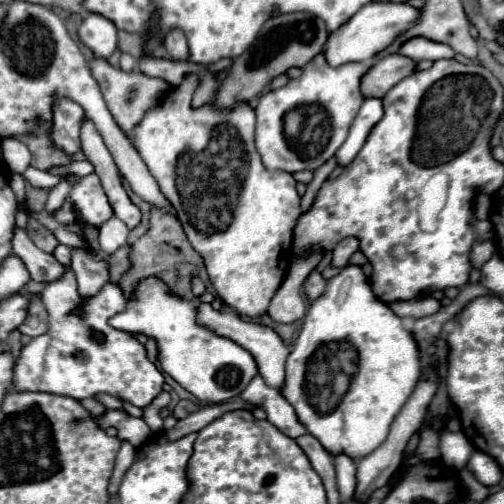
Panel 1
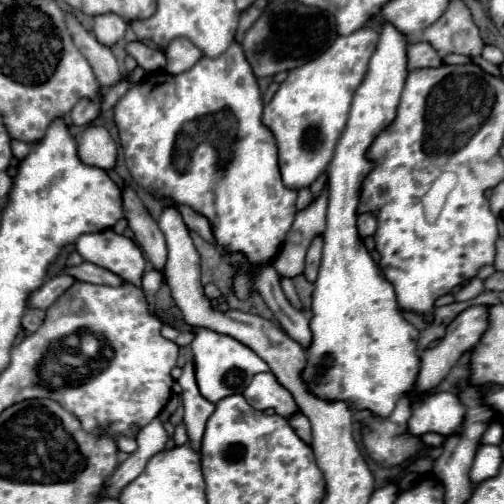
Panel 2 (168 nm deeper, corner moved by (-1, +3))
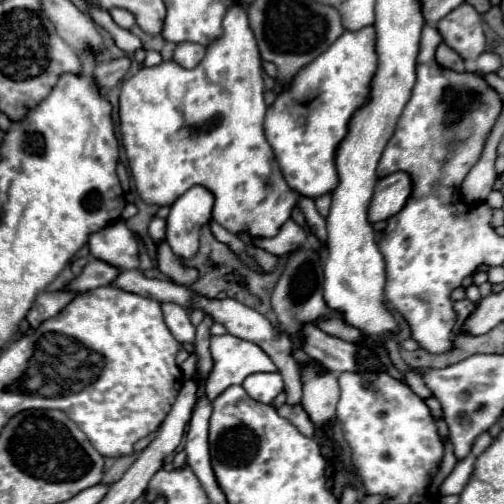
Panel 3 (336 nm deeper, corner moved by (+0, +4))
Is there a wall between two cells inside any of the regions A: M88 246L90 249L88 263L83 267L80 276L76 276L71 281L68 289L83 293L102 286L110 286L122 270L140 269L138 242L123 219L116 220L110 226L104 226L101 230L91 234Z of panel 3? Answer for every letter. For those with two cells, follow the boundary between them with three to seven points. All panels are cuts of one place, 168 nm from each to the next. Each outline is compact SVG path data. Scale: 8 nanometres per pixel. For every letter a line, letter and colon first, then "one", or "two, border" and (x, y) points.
A: two, border (90, 257), (98, 257), (122, 269)

